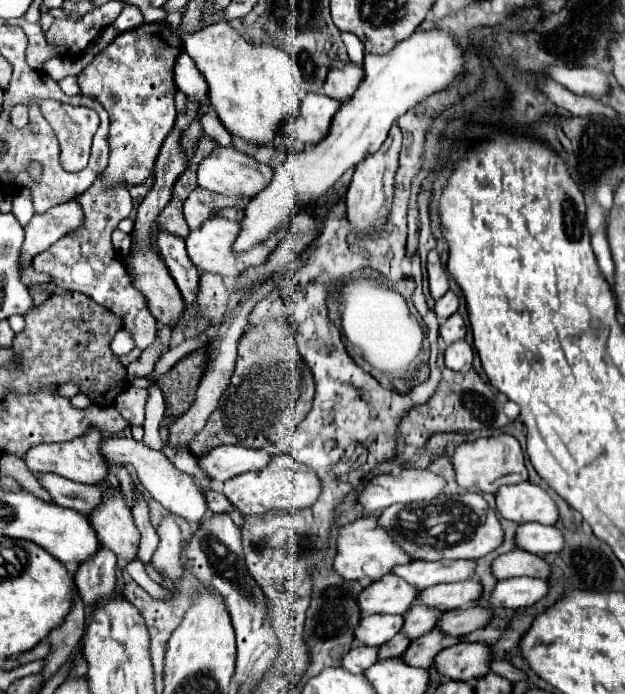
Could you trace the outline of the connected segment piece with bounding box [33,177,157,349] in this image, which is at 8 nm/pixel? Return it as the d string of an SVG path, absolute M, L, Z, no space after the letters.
M97 177L95 185L87 189L85 193L75 197L77 203L83 209L85 223L77 227L73 233L67 233L61 237L55 245L51 245L45 253L37 255L33 259L33 267L39 273L49 273L55 279L55 285L67 291L79 291L97 301L99 305L111 309L125 321L125 329L135 339L135 345L139 349L147 349L157 335L155 317L149 311L147 299L133 287L119 255L113 251L111 245L111 233L117 229L117 223L131 213L131 197L129 191L123 185L117 185L115 189L105 191L101 185L101 177Z

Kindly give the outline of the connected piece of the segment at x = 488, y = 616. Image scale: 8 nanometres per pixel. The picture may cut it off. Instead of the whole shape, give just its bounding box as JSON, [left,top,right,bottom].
[437,607,493,637]

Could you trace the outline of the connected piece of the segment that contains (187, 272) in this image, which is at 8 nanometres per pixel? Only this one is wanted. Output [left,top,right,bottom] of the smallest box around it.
[157,229,199,305]

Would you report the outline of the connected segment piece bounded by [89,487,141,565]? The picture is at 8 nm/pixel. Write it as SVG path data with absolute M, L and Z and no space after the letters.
M109 487L101 505L89 515L89 521L99 533L99 541L117 555L119 565L125 565L137 557L141 535L133 521L131 509L117 491Z

